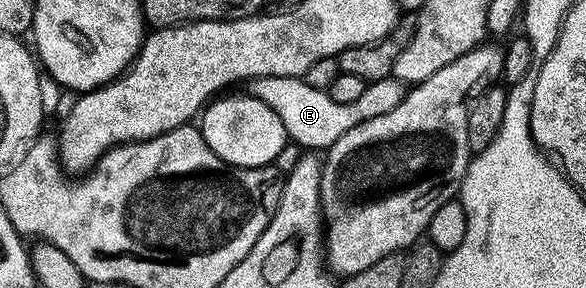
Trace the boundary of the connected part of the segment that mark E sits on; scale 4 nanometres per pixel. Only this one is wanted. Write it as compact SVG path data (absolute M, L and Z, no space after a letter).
M289 76L253 78L246 83L245 90L264 102L268 108L273 108L273 112L277 112L281 124L285 124L288 139L294 145L307 152L323 152L328 146L341 140L341 136L349 132L349 128L357 128L357 124L373 120L373 116L385 116L392 108L397 108L397 104L401 104L403 99L405 86L392 77L377 80L368 84L365 92L361 92L361 96L350 104L337 104L337 100L329 97L326 90L309 88L303 78Z

